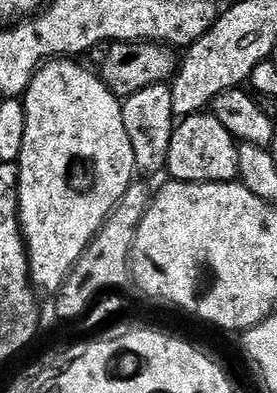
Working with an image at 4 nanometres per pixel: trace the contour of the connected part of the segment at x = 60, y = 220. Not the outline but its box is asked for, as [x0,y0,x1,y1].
[17,56,137,296]

